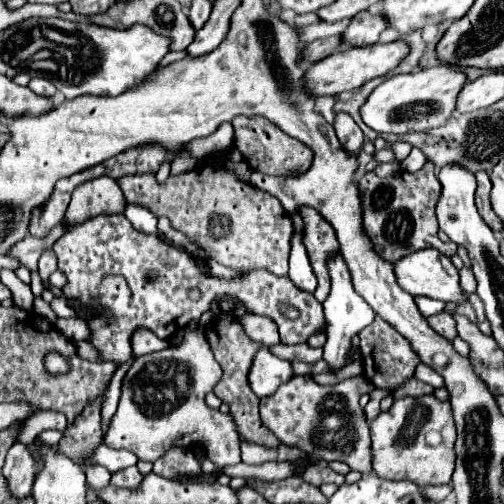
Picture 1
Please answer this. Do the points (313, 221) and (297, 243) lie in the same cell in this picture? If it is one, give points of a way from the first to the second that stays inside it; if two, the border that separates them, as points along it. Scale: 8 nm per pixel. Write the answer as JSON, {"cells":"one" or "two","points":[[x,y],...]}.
{"cells":"two","points":[[303,232],[304,245],[310,256],[312,269],[317,277],[317,287],[313,292]]}

